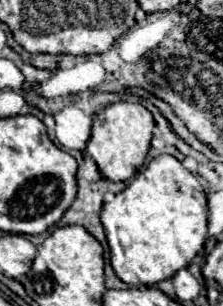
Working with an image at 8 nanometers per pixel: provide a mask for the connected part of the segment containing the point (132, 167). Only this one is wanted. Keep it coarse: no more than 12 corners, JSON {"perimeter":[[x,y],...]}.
{"perimeter":[[144,105],[94,117],[86,151],[110,181],[146,161],[156,121]]}

